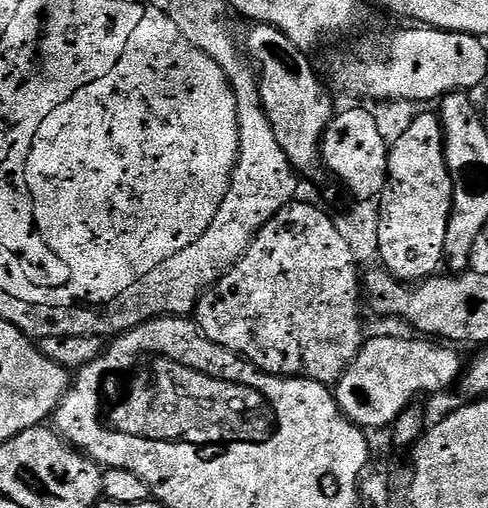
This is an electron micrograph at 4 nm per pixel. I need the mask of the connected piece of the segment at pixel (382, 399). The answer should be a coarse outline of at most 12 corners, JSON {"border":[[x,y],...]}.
{"border":[[370,337],[335,382],[362,428],[390,425],[416,394],[452,382],[449,344]]}

